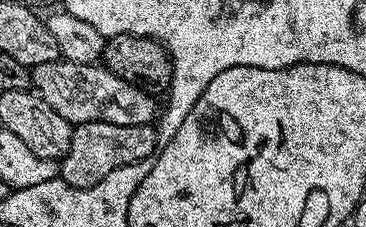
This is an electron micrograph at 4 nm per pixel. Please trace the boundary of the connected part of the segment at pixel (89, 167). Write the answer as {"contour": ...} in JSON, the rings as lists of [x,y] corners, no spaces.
{"contour":[[[101,120],[75,125],[72,129],[70,150],[59,161],[59,179],[65,180],[75,188],[89,188],[102,182],[102,178],[106,178],[106,174],[110,174],[110,170],[118,170],[122,166],[131,164],[145,163],[158,148],[154,129],[152,124],[118,126]]]}

